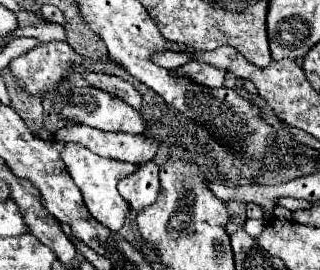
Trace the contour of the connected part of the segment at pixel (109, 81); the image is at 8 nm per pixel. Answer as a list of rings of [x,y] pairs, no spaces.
[[[83,72],[81,76],[87,80],[87,84],[105,90],[109,94],[115,94],[115,98],[123,98],[129,106],[133,106],[133,110],[141,112],[141,94],[139,90],[133,88],[133,84],[125,82],[123,78],[111,74],[99,74],[99,72]]]

